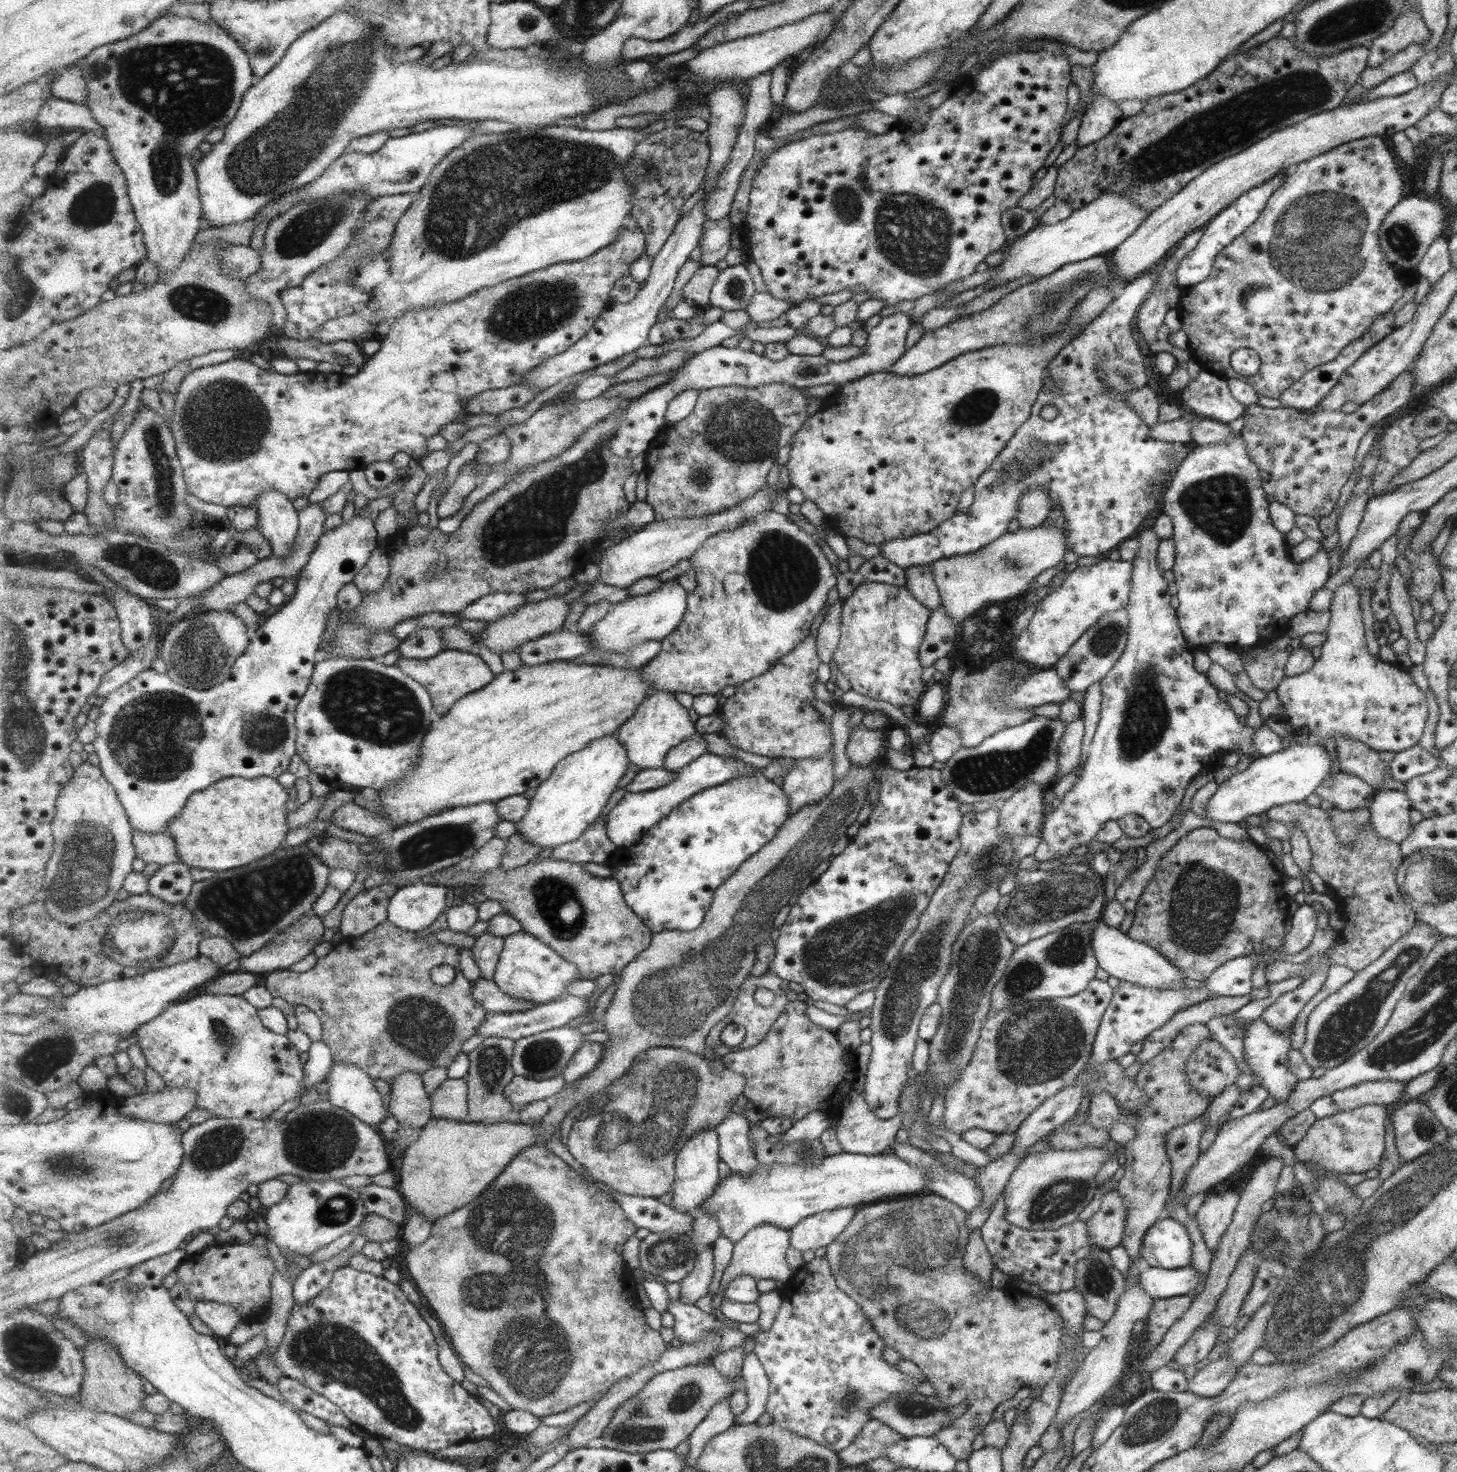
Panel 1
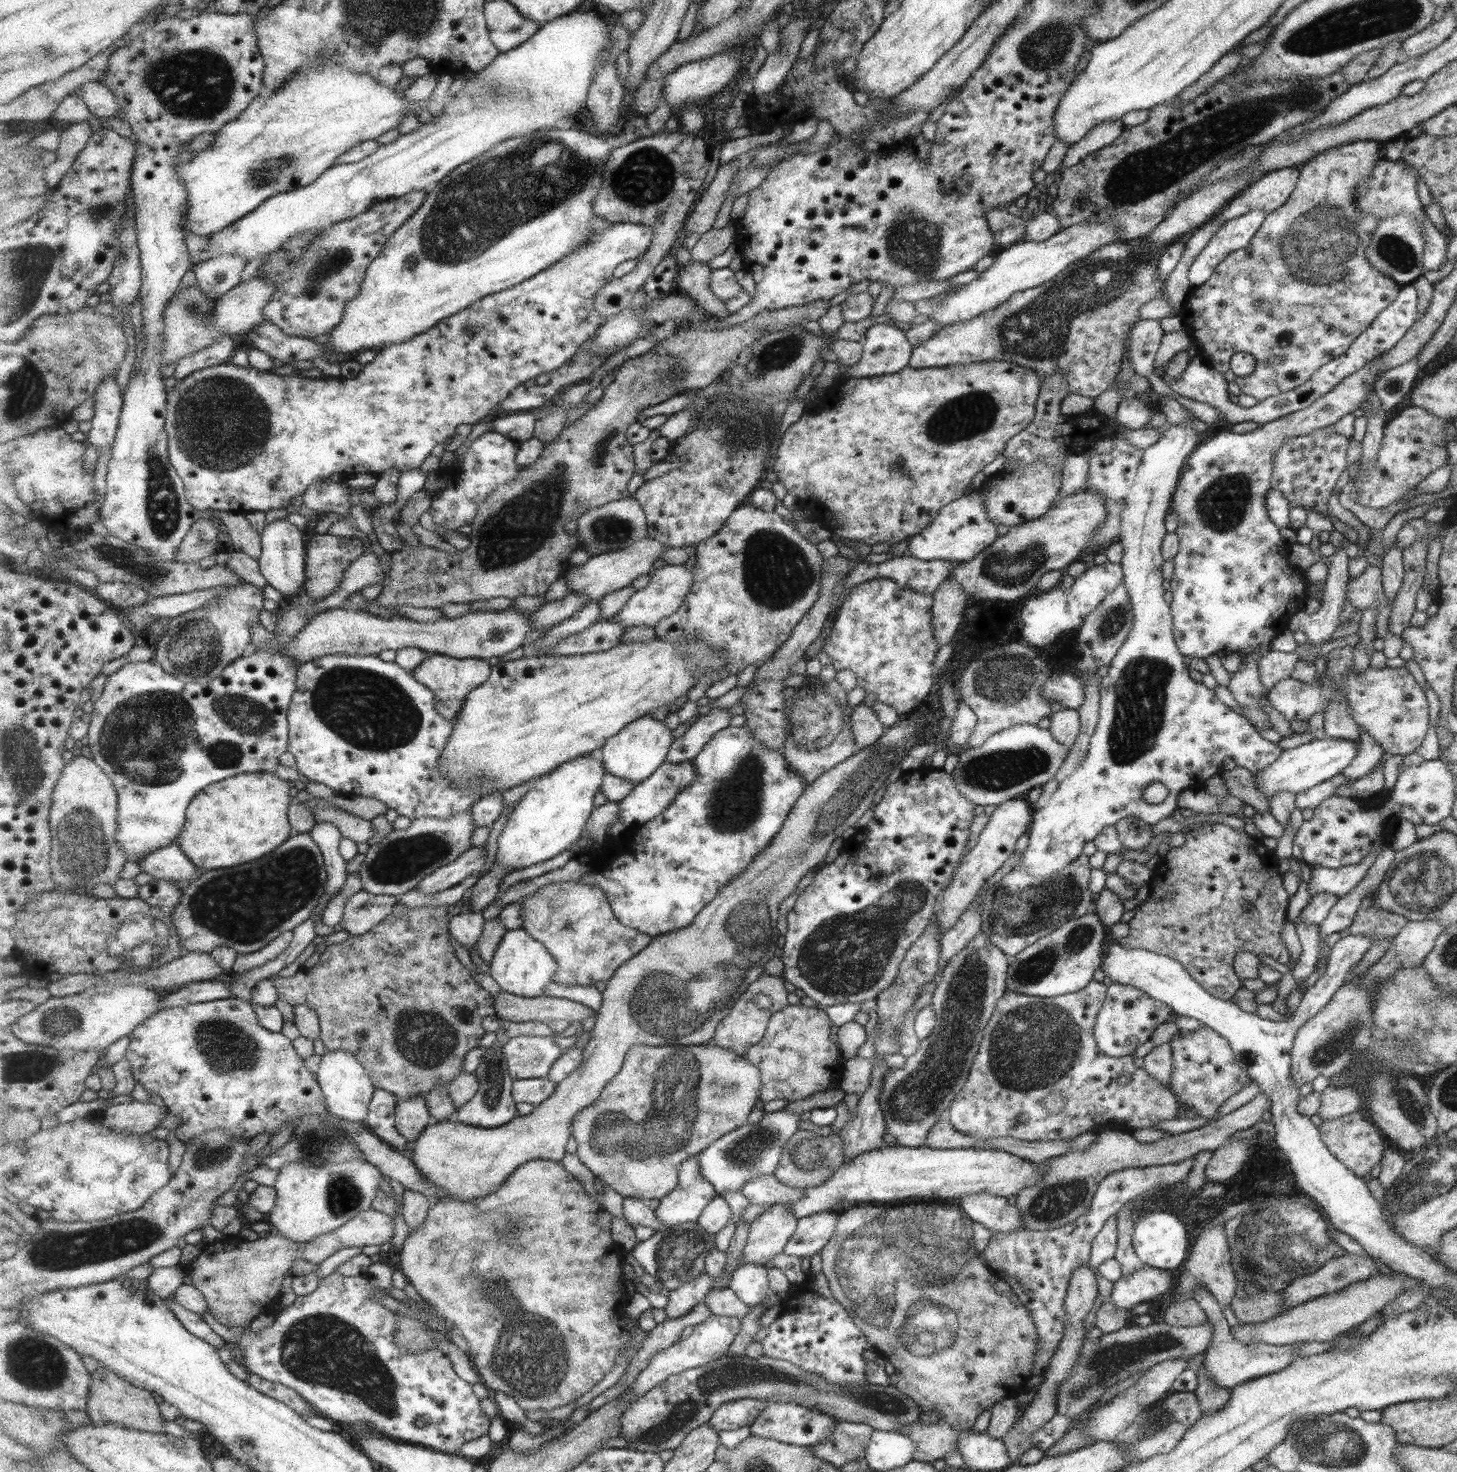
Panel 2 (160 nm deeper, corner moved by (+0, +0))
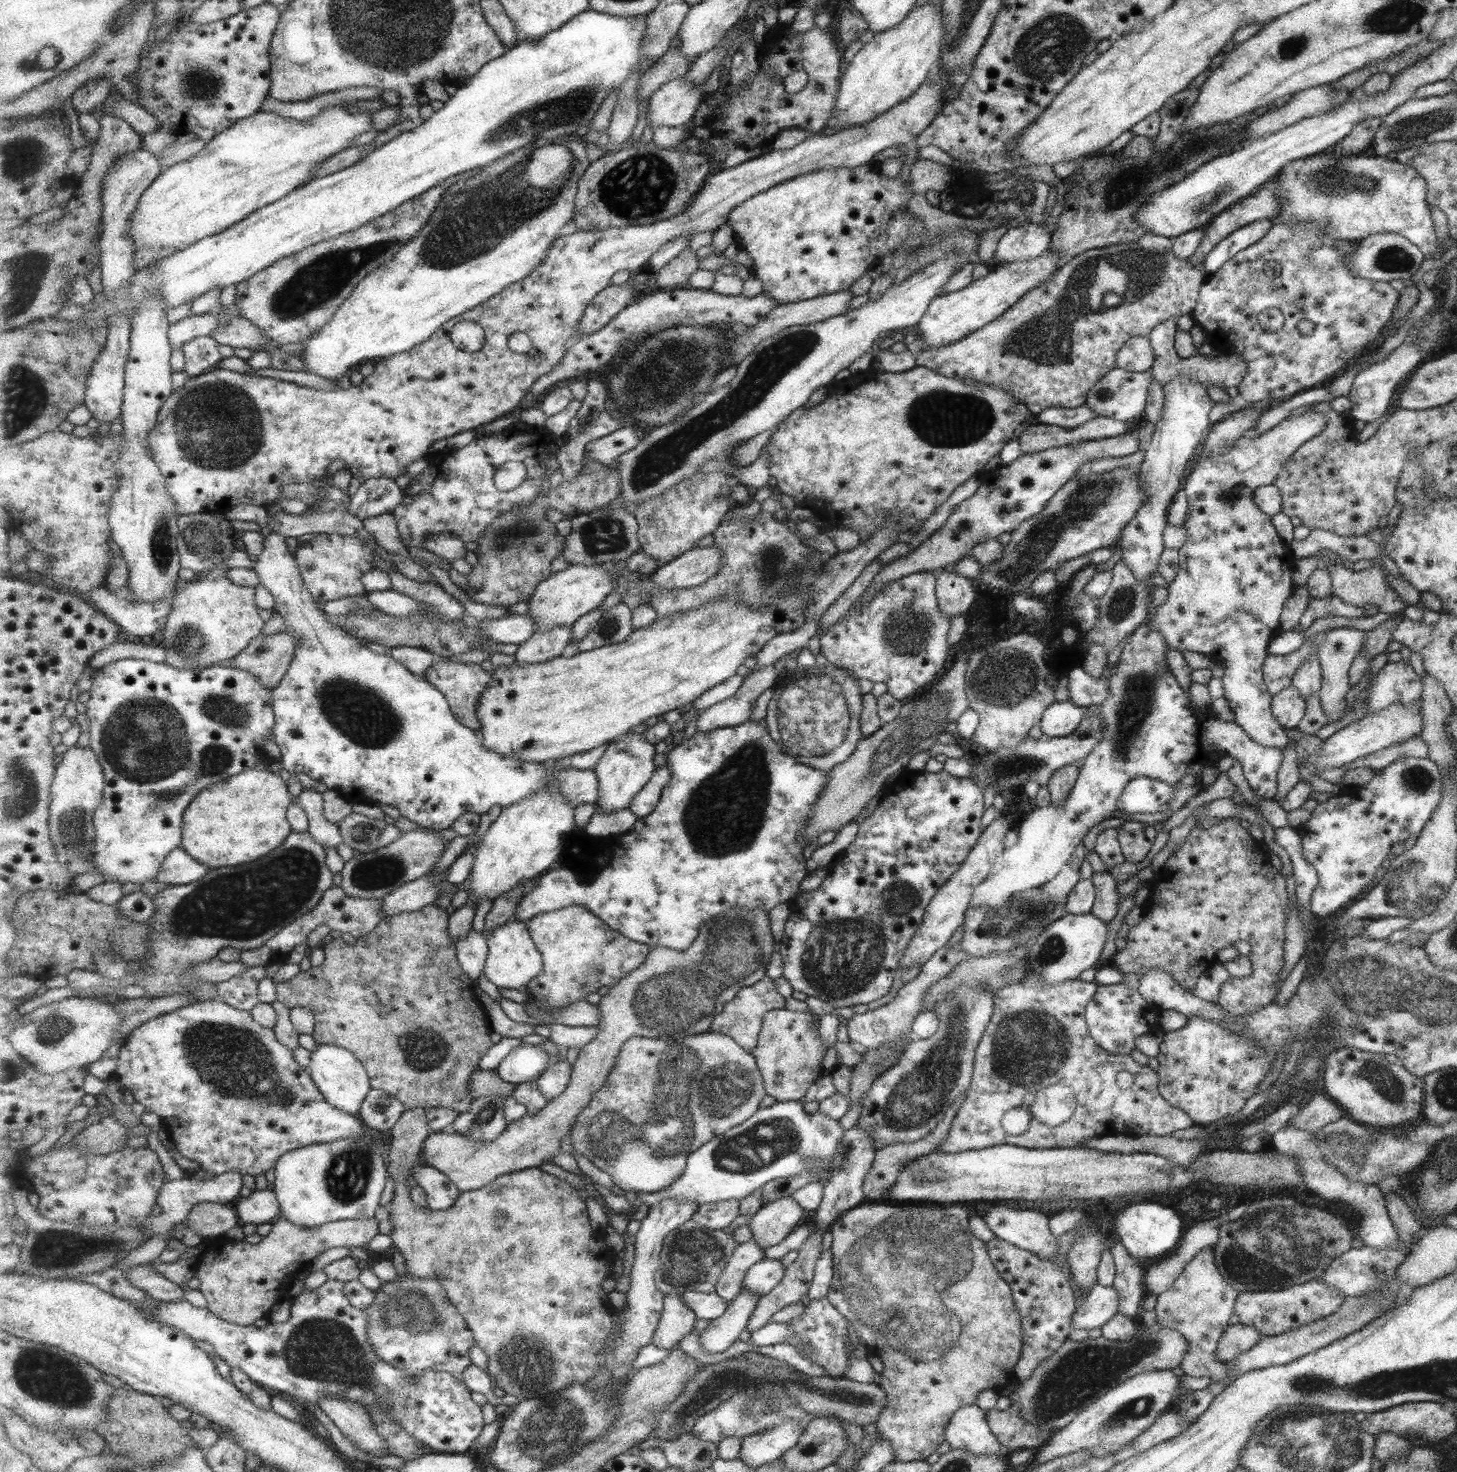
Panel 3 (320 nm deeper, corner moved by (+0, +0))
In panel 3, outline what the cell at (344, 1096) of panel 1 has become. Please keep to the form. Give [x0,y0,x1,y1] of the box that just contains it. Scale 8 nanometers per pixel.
[307,1044,372,1116]

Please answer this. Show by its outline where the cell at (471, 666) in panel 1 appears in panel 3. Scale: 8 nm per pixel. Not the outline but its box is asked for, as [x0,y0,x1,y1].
[424,658,492,731]

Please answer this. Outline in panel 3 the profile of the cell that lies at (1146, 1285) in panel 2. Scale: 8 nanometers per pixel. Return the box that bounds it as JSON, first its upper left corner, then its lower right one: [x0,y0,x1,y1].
[1071,1282,1117,1330]

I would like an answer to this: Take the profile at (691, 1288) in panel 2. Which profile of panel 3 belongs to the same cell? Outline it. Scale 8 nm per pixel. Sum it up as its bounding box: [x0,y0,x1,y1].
[652,1295,697,1351]

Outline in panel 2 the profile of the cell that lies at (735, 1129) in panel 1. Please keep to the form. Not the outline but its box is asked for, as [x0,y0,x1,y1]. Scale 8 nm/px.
[741,1174,803,1205]

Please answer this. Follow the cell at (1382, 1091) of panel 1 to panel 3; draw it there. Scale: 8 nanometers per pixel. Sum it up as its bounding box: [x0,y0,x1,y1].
[1286,1094,1345,1133]

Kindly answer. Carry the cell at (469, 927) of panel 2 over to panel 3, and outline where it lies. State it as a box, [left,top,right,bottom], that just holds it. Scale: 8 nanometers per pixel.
[456,931,488,980]

